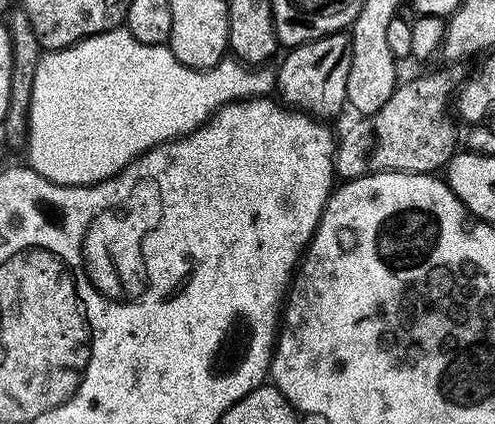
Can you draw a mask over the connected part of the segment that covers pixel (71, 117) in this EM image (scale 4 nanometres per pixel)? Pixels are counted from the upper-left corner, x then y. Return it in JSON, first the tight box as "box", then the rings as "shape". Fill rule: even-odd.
{"box":[27,27,277,185],"shape":[[[124,27],[108,29],[106,33],[88,37],[66,49],[42,52],[41,62],[35,71],[35,87],[31,87],[29,135],[27,138],[28,164],[39,175],[43,175],[49,181],[54,181],[57,185],[96,185],[99,181],[114,177],[120,169],[126,169],[133,160],[149,149],[154,149],[156,145],[184,137],[187,133],[194,133],[199,126],[204,125],[224,105],[229,105],[233,101],[249,101],[253,97],[269,97],[276,90],[276,87],[277,75],[272,68],[246,65],[244,61],[238,61],[232,56],[226,55],[222,57],[219,64],[210,69],[188,69],[183,63],[179,63],[179,59],[175,59],[168,44],[139,43],[139,39],[135,39]]]}

